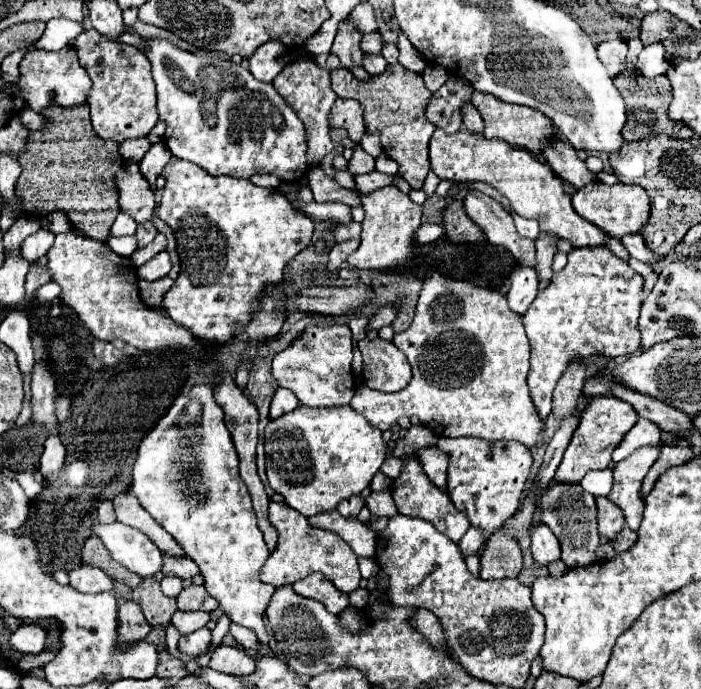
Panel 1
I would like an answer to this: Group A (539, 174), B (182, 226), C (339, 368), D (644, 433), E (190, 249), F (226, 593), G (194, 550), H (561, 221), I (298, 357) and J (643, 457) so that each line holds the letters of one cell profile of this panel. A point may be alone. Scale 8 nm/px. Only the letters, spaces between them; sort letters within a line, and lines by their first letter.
A H
B E
C I
D
F G
J

